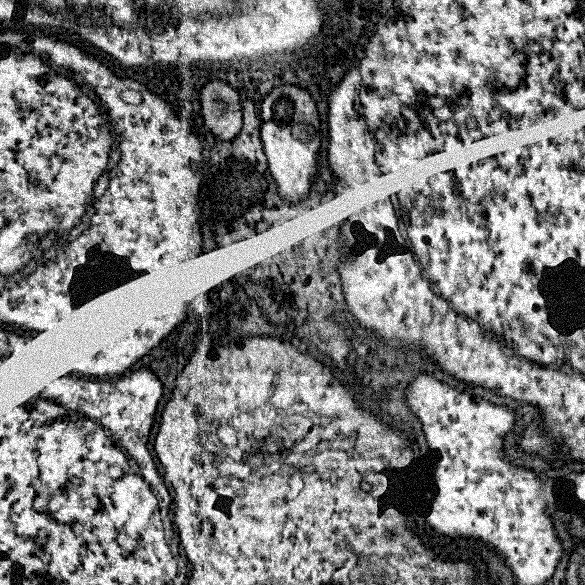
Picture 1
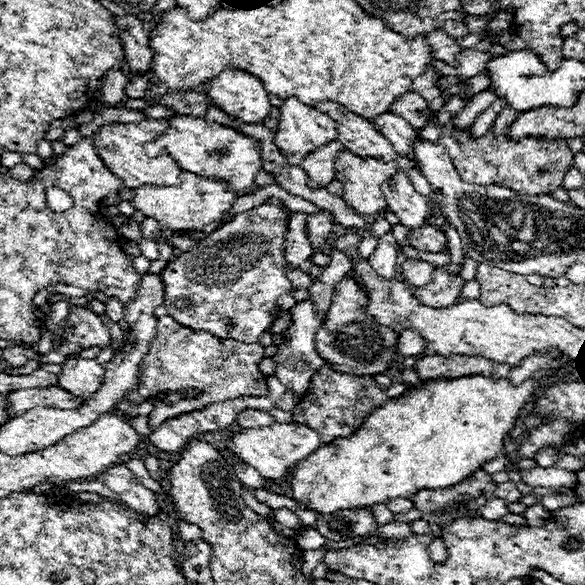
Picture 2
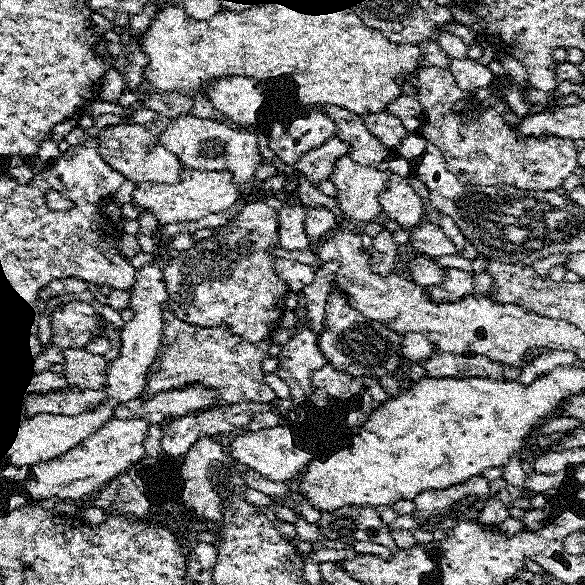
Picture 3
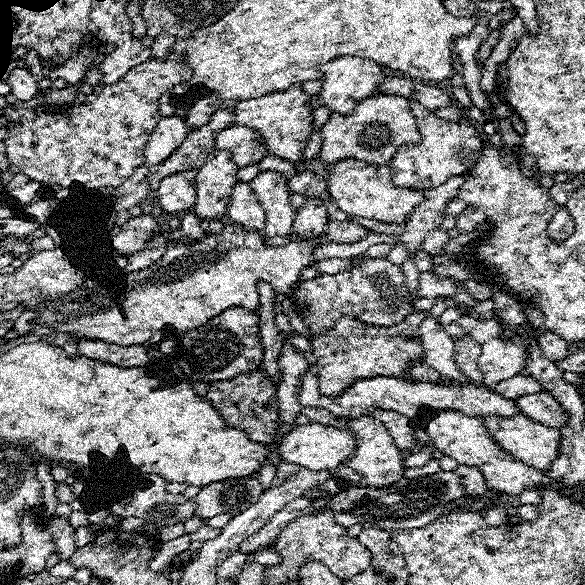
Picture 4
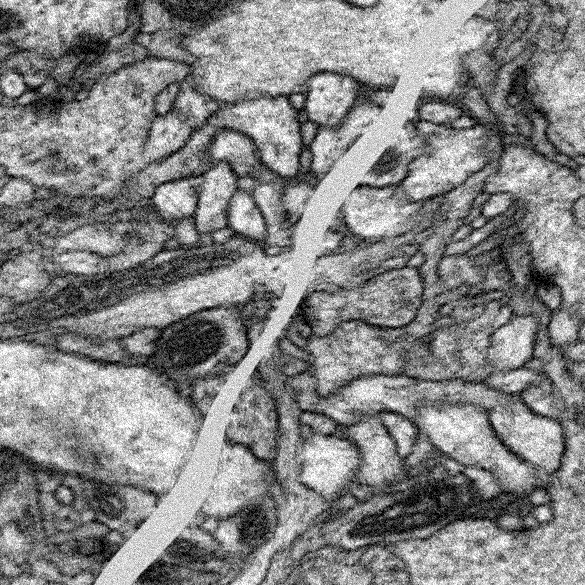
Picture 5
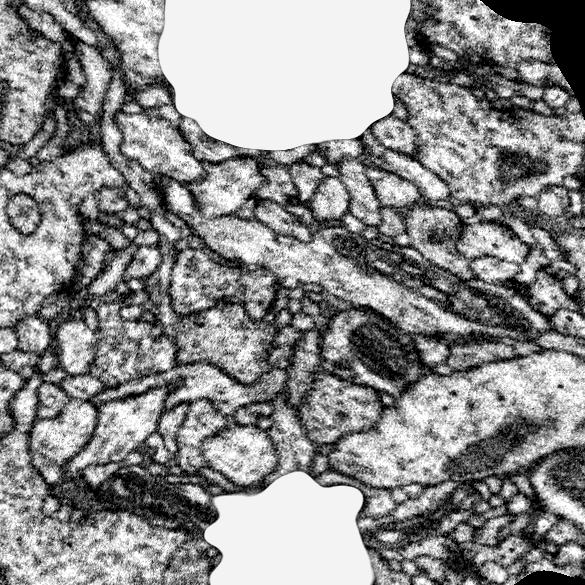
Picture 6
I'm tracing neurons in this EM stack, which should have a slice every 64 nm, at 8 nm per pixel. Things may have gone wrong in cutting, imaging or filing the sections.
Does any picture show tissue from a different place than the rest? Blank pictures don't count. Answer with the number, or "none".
1

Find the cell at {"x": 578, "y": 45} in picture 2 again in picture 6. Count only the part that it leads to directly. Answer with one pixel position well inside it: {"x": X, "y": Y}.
{"x": 556, "y": 98}

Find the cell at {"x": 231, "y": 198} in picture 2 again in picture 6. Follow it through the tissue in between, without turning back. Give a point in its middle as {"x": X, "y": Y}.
{"x": 227, "y": 187}

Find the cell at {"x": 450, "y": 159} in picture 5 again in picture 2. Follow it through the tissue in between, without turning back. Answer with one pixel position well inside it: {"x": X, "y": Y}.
{"x": 121, "y": 146}

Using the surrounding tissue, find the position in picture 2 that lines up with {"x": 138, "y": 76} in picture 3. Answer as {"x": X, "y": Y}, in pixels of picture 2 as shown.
{"x": 141, "y": 72}

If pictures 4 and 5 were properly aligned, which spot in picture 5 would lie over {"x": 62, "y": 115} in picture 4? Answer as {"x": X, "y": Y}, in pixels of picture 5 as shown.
{"x": 49, "y": 114}

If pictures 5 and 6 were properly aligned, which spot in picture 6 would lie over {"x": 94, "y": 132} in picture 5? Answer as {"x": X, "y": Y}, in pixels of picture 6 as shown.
{"x": 474, "y": 141}

